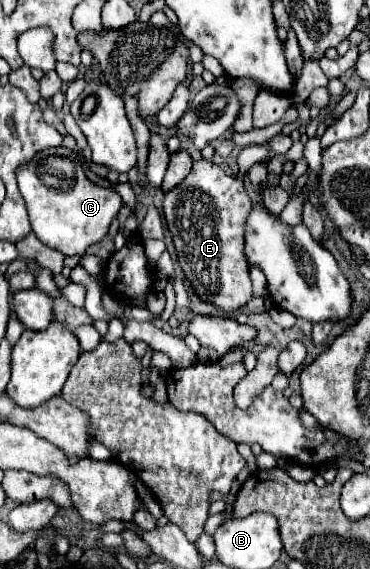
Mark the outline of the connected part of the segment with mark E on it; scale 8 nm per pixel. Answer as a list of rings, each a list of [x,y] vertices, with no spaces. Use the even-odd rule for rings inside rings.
[[[200,158],[186,180],[164,196],[164,216],[186,278],[202,300],[220,306],[224,312],[238,310],[252,298],[250,262],[244,254],[244,232],[252,202],[240,178],[226,176],[218,164]]]

